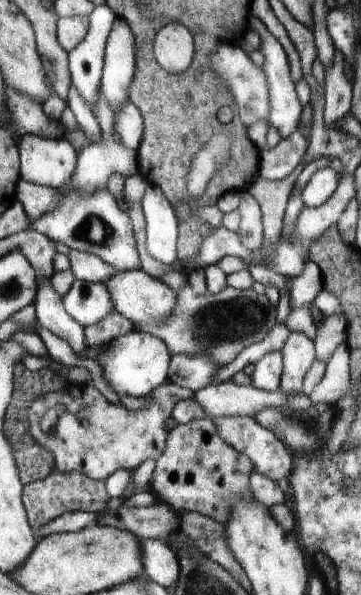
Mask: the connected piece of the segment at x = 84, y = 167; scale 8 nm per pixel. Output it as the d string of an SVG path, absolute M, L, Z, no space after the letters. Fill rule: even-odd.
M104 84L103 89L100 90L100 96L98 96L98 102L96 102L96 112L101 129L103 131L103 140L100 144L95 144L93 146L88 146L84 153L80 154L80 163L78 164L77 174L74 176L76 178L76 190L80 188L82 194L92 194L94 190L108 190L108 184L112 180L114 174L120 174L120 176L130 177L138 173L137 168L137 151L126 149L120 142L116 142L116 132L114 132L114 110L106 98L106 86L109 84Z

